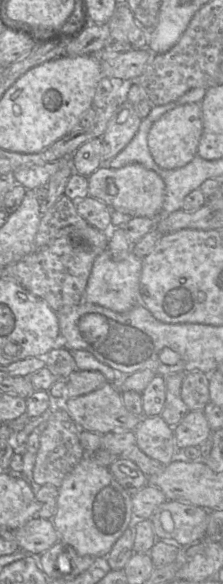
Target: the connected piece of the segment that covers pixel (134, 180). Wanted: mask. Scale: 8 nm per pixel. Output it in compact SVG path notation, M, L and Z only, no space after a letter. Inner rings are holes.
M131 163L121 168L111 168L101 165L88 176L89 196L96 198L110 208L131 217L149 217L157 219L160 216L164 202L165 183L155 171L139 163Z

